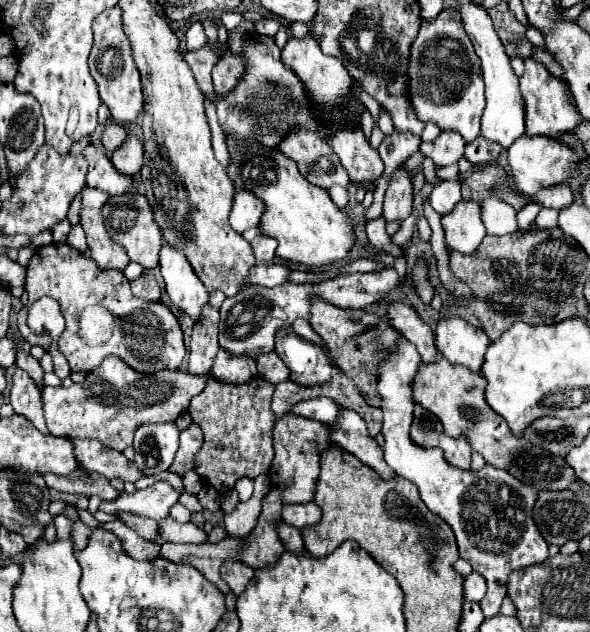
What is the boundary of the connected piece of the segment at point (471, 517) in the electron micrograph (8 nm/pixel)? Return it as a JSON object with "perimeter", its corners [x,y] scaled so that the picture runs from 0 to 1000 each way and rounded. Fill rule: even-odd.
{"perimeter":[[[680,535],[669,551],[639,579],[639,623],[646,630],[649,652],[649,725],[656,737],[680,756],[697,759],[710,772],[710,785],[720,801],[747,816],[771,842],[778,880],[792,886],[805,905],[812,905],[825,921],[825,940],[812,953],[819,972],[839,975],[853,946],[859,943],[856,921],[863,908],[876,899],[900,892],[917,892],[931,883],[927,858],[903,826],[903,797],[910,794],[914,775],[883,766],[873,753],[836,737],[819,744],[778,744],[761,737],[747,722],[744,709],[710,709],[693,693],[693,677],[700,668],[700,620],[697,601],[707,592],[714,566],[703,547]]]}

